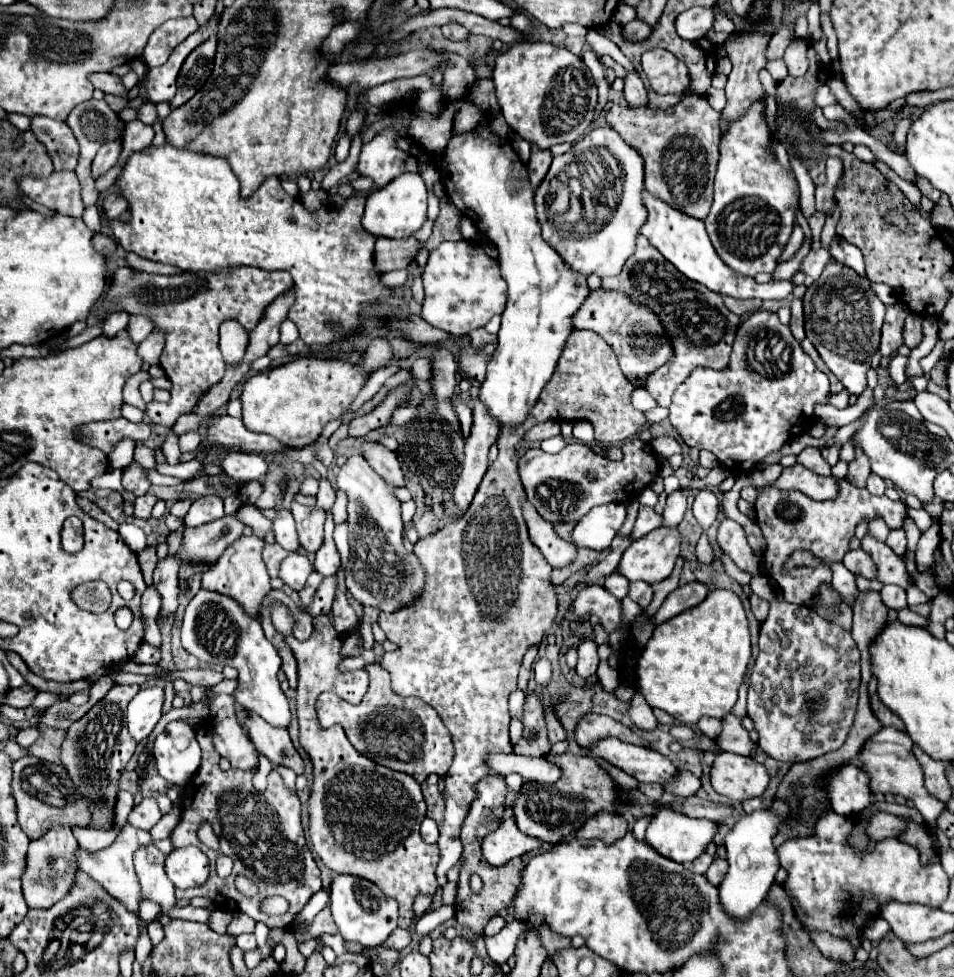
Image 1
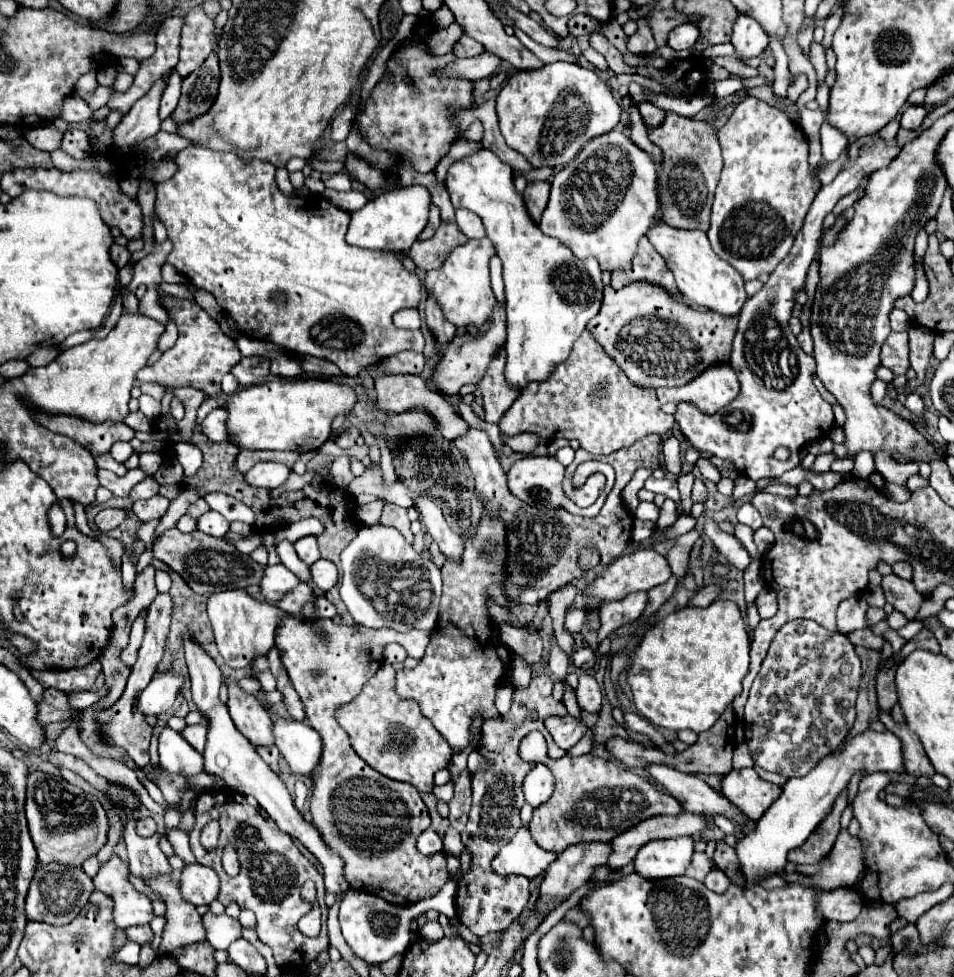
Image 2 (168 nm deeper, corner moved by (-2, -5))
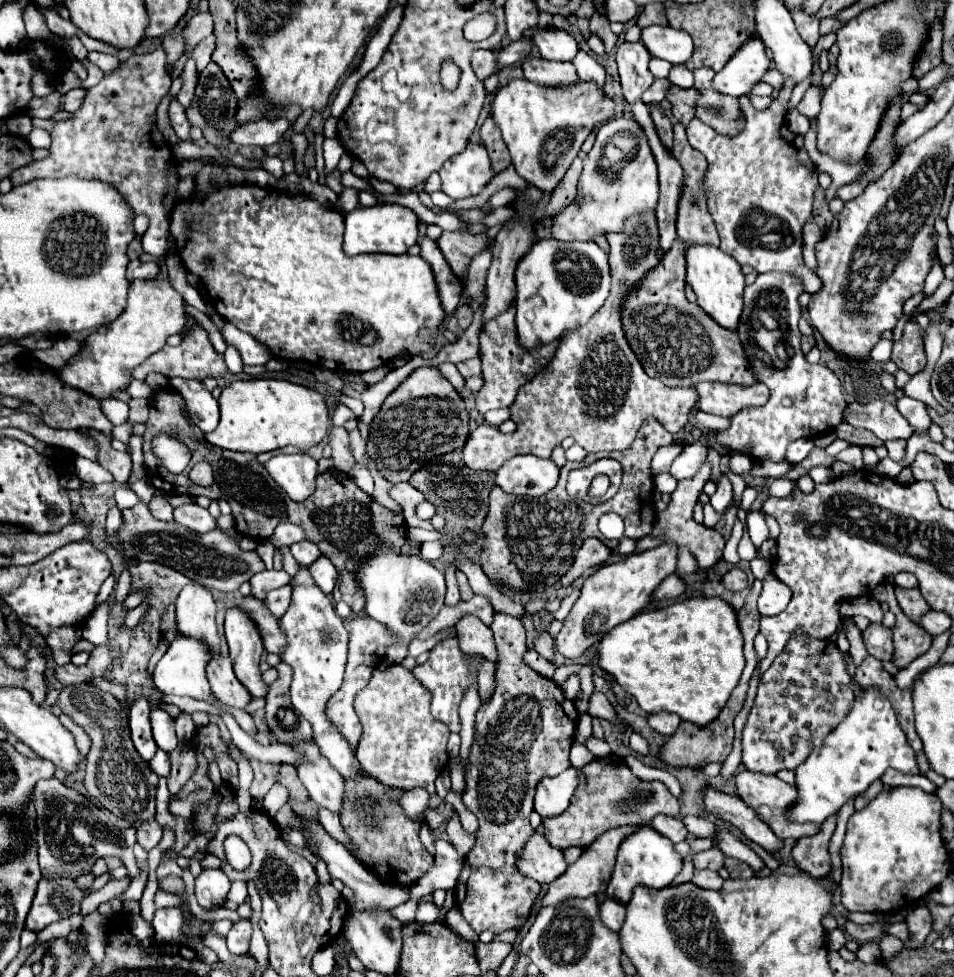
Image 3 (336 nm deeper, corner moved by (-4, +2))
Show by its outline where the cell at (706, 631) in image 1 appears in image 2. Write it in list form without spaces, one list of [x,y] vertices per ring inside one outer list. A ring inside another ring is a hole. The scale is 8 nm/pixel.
[[[717,599],[705,609],[687,607],[653,625],[641,639],[627,669],[635,707],[653,725],[673,731],[707,731],[739,695],[749,667],[749,639],[739,607]]]

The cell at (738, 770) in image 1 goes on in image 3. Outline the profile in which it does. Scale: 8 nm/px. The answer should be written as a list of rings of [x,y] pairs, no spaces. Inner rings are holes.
[[[743,770],[735,776],[735,788],[737,788],[737,796],[757,812],[757,816],[761,820],[765,820],[769,824],[769,828],[779,836],[779,838],[801,838],[801,836],[811,836],[817,832],[819,824],[789,824],[785,820],[785,808],[789,804],[793,804],[793,800],[797,798],[797,788],[793,784],[787,784],[775,776],[765,776],[765,774],[757,774],[757,772],[749,772]]]

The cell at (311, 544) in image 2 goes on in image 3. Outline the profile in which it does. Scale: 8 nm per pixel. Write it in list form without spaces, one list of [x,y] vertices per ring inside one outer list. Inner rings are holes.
[[[303,540],[303,542],[293,544],[293,546],[291,546],[291,552],[293,552],[295,560],[297,560],[299,564],[305,564],[305,566],[311,566],[311,564],[321,556],[317,544],[313,544],[311,540]]]

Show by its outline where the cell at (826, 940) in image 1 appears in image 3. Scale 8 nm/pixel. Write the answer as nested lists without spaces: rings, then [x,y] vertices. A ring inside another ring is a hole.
[[[721,832],[721,834],[719,834],[717,846],[721,848],[723,854],[733,856],[733,858],[737,858],[737,860],[749,864],[755,874],[765,868],[765,862],[763,862],[749,846],[745,846],[737,836],[733,836],[733,834],[729,834],[729,832]]]

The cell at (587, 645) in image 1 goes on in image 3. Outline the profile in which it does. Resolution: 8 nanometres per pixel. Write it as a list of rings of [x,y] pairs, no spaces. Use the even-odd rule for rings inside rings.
[[[593,690],[591,698],[589,698],[589,708],[587,708],[589,716],[597,716],[597,718],[605,718],[605,720],[615,720],[615,710],[611,706],[611,702],[607,700],[607,696],[599,690]]]

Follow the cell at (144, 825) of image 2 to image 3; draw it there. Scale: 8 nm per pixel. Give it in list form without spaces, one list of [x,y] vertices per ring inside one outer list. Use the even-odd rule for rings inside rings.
[[[155,820],[137,824],[137,842],[141,842],[145,850],[151,850],[153,846],[157,846],[159,840],[161,840],[161,826]]]

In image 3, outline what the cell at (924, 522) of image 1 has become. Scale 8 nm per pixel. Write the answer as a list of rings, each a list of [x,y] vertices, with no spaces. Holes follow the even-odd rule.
[[[843,422],[841,426],[837,426],[835,434],[837,434],[837,438],[843,438],[845,442],[857,444],[857,446],[871,446],[871,442],[879,442],[879,444],[883,442],[873,432],[869,432],[865,428],[855,428],[855,426],[847,424],[847,422]]]

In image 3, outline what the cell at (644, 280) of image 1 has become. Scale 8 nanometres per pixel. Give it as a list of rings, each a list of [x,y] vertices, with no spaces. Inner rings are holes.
[[[701,382],[693,386],[699,394],[699,408],[717,416],[733,416],[739,408],[761,406],[769,398],[769,388],[765,384],[741,386],[741,384],[721,384],[721,382]]]

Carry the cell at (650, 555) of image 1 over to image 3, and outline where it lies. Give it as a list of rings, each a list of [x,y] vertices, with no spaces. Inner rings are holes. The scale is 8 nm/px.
[[[657,546],[645,552],[631,552],[625,558],[603,564],[595,574],[585,578],[581,594],[573,604],[561,632],[557,634],[557,650],[565,658],[579,658],[585,650],[593,648],[609,630],[627,622],[641,608],[649,606],[651,592],[675,572],[677,548]]]

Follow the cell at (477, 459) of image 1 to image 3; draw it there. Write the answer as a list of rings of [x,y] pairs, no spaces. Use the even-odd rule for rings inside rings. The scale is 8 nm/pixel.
[[[513,306],[501,316],[493,318],[493,322],[485,324],[479,334],[479,342],[479,358],[483,362],[483,386],[477,392],[475,400],[481,414],[493,408],[509,408],[519,388],[545,368],[557,348],[557,344],[547,344],[545,348],[537,348],[537,352],[521,352],[521,346],[517,344],[517,332],[513,328]]]

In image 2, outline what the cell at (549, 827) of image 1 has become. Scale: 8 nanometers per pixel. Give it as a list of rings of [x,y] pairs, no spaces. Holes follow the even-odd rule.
[[[534,731],[523,738],[519,746],[519,756],[528,762],[547,765],[555,778],[555,789],[551,799],[547,803],[543,803],[539,809],[533,811],[533,819],[529,823],[529,831],[533,835],[533,839],[545,851],[561,853],[569,845],[577,845],[577,843],[611,841],[615,835],[631,829],[635,823],[641,823],[645,819],[649,819],[649,817],[683,813],[683,807],[679,805],[679,801],[675,797],[671,797],[669,793],[659,791],[645,777],[641,777],[637,773],[631,773],[629,769],[619,767],[621,763],[607,761],[607,759],[601,759],[601,757],[595,757],[595,755],[575,757],[575,755],[569,755],[569,753],[565,754],[561,759],[550,759],[547,754],[546,740],[538,731]]]

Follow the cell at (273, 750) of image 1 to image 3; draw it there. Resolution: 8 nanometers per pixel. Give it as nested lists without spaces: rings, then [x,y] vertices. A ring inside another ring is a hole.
[[[223,656],[213,658],[207,664],[207,678],[209,678],[209,684],[213,686],[213,694],[231,708],[245,710],[245,706],[253,700],[249,690],[243,688],[243,684],[237,680],[229,658],[223,658]]]

